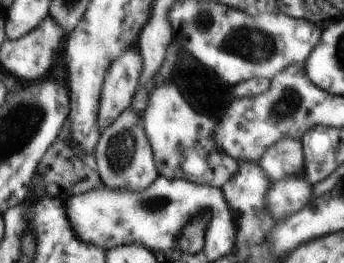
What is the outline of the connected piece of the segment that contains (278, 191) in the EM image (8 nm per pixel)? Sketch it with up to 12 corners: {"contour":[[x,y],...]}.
{"contour":[[303,175],[274,181],[265,209],[278,222],[305,208],[313,186]]}

